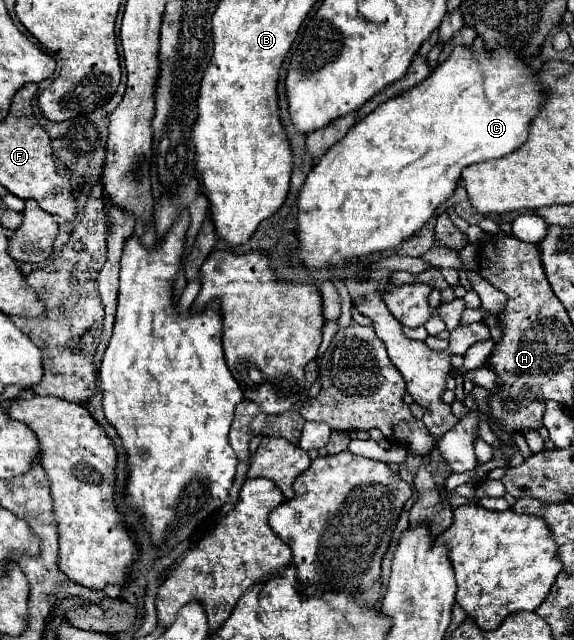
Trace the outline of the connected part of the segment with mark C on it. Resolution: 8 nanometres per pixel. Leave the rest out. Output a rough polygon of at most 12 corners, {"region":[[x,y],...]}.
{"region":[[456,49],[298,193],[308,271],[408,241],[464,167],[526,141],[544,89]]}

